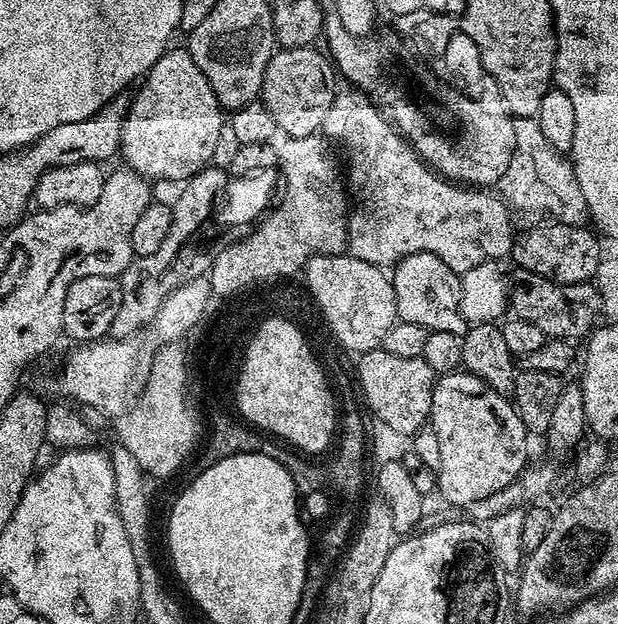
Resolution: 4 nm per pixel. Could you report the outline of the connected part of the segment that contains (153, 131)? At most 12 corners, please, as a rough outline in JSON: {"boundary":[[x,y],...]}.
{"boundary":[[182,46],[130,100],[121,159],[148,181],[214,160],[225,112]]}

